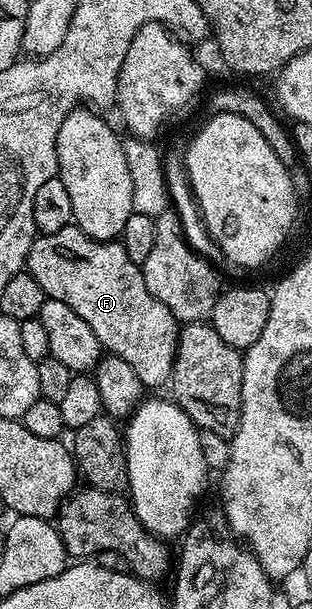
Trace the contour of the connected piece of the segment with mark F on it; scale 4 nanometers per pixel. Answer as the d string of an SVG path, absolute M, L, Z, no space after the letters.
M74 225L57 229L57 233L36 237L27 254L25 271L35 278L37 285L41 285L46 298L65 301L65 305L69 305L77 317L83 318L89 324L89 329L93 329L100 348L127 362L144 388L159 387L162 383L164 386L170 380L175 350L179 344L180 324L173 313L169 313L169 309L165 309L165 305L161 305L161 301L149 293L142 266L129 261L129 253L125 253L122 242L90 239L80 227Z

